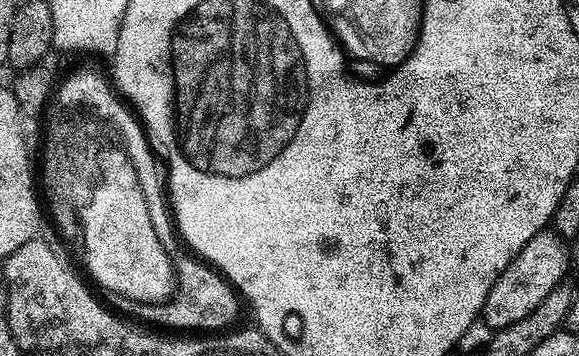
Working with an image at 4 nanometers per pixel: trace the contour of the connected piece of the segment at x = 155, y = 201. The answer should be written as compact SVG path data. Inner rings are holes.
M75 71L64 83L62 80L58 84L57 90L60 91L62 98L67 104L72 104L73 101L91 103L97 109L102 109L107 118L114 119L115 123L119 123L119 126L124 126L128 139L128 147L131 147L131 159L134 159L135 167L139 167L139 175L145 188L145 205L149 209L149 221L153 221L153 229L159 239L170 241L171 238L176 238L177 231L173 226L172 216L169 214L168 200L165 198L165 183L164 180L163 183L159 180L159 171L155 168L157 152L151 146L151 141L147 138L147 132L142 122L138 118L128 118L128 114L132 108L116 94L112 84L109 82L108 76L106 79L99 71Z

